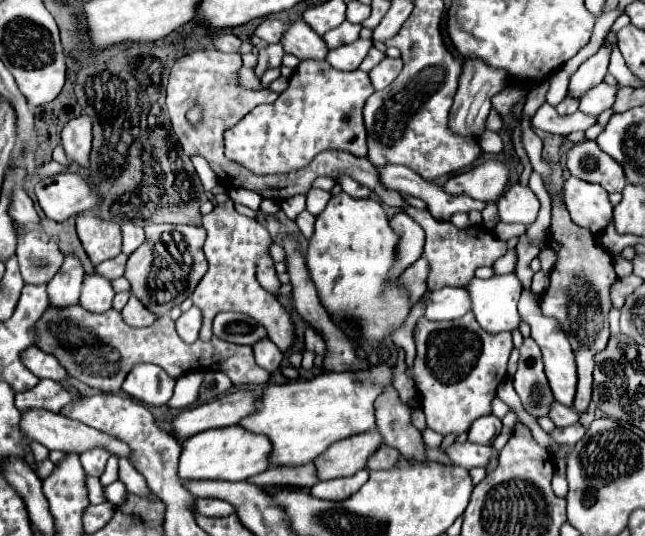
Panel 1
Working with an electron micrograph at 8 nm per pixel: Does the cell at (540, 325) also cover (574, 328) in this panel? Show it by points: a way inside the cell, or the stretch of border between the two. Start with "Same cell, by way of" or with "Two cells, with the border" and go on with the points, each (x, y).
Two cells, with the border (541, 297), (542, 312), (547, 317), (552, 317), (558, 321), (565, 335), (569, 338), (569, 343), (576, 359), (578, 381), (572, 407)

